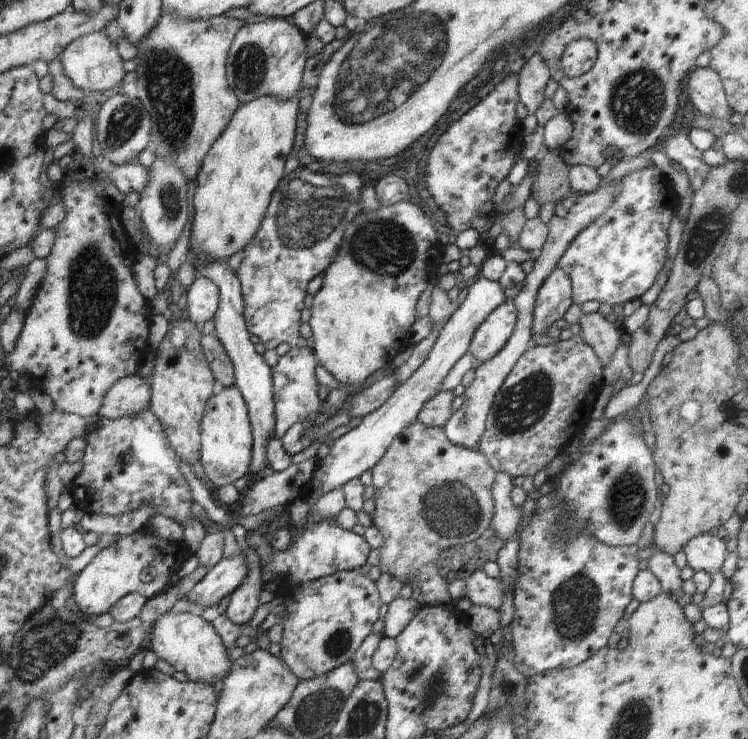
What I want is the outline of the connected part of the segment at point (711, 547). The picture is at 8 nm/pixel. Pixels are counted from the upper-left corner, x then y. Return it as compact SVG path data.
M710 533L695 536L683 548L687 565L692 570L706 571L711 575L720 573L724 564L731 560L726 543Z

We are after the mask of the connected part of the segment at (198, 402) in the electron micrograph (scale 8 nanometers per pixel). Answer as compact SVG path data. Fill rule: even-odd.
M181 317L170 328L156 350L151 374L150 410L175 450L176 457L191 467L201 460L201 420L207 402L214 396L214 375L201 347L200 327Z

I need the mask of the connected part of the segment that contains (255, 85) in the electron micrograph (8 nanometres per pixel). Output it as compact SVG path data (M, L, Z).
M274 17L262 23L243 26L231 42L226 61L227 81L242 104L271 96L289 101L302 90L307 53L307 39L290 18Z

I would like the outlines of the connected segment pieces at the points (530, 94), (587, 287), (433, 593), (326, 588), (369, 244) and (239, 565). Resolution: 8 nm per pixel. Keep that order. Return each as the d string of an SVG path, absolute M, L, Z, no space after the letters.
M536 53L519 72L519 100L526 106L528 114L535 114L544 100L544 89L550 78L544 59Z
M657 167L622 177L612 206L567 246L557 267L571 280L574 304L588 300L612 306L624 304L640 298L654 284L667 256L668 227L674 209L681 204L670 182Z
M417 420L408 425L394 438L378 464L370 470L374 486L373 526L382 534L379 548L381 572L396 576L402 583L420 586L421 603L424 605L446 605L451 603L447 582L438 574L435 562L439 554L450 547L472 543L491 526L494 501L491 495L496 480L496 471L479 449L456 446L448 440L445 430L427 427Z
M360 569L338 571L282 591L286 599L281 646L282 661L299 678L307 681L350 663L362 641L372 633L382 606L376 583Z
M409 201L400 202L400 204L396 204L396 206L382 206L382 208L376 210L376 212L366 212L366 210L363 210L361 213L358 213L354 217L354 220L345 228L343 241L338 249L335 261L331 262L330 266L323 272L323 285L313 296L313 304L311 308L309 308L312 313L311 319L309 320L312 336L309 341L315 353L316 362L322 364L340 384L356 387L364 383L366 378L374 374L376 370L380 370L380 368L390 364L392 360L396 358L398 352L406 350L406 348L412 344L411 326L417 318L418 299L424 290L428 290L428 288L432 289L438 284L436 268L438 268L440 262L442 262L443 248L444 245L439 241L438 233L434 230L434 226L432 226L428 215L426 216L416 204L410 204Z
M245 555L222 559L189 591L186 600L203 609L217 605L245 582L249 568Z

